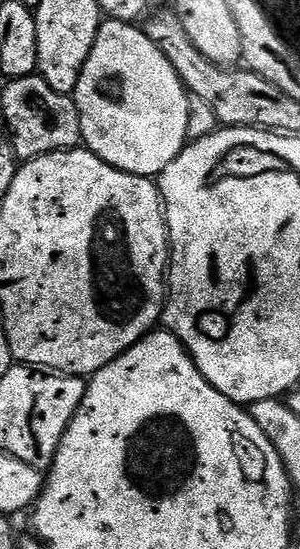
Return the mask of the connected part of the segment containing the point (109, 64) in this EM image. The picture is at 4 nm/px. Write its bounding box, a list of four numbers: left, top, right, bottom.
[72,20,191,178]

